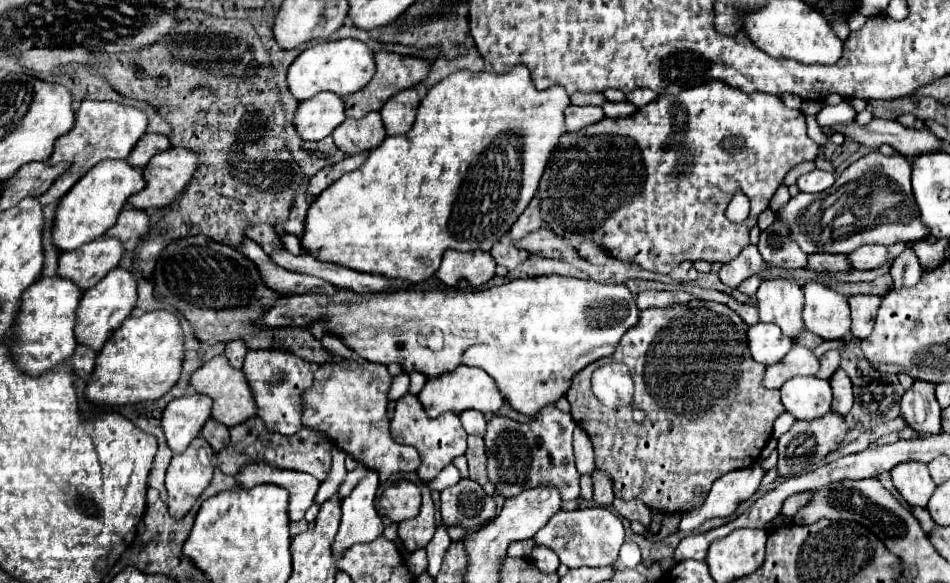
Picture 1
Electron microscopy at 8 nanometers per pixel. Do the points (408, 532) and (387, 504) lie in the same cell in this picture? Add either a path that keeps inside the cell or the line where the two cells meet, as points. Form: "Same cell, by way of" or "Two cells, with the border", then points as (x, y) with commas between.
Two cells, with the border (399, 524), (405, 520), (417, 518), (422, 505), (420, 487), (410, 480), (402, 479)

